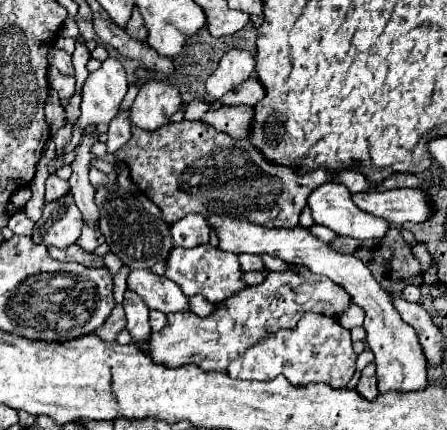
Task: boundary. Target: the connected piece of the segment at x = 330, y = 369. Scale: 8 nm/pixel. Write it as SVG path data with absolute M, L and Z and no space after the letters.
M305 314L295 330L279 330L251 346L239 360L231 362L227 374L231 378L243 380L271 380L283 374L291 384L307 386L311 382L323 382L331 388L345 388L355 374L357 354L353 352L353 342L349 330L337 324L337 320L325 314Z

